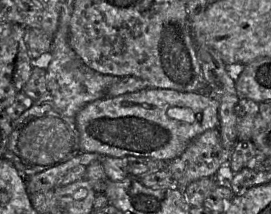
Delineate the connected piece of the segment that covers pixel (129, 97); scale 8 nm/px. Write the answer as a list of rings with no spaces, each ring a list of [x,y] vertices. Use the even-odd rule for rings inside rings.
[[[147,88],[113,98],[102,98],[85,105],[76,115],[76,127],[82,153],[97,153],[102,157],[146,157],[172,161],[188,144],[210,129],[219,128],[219,102],[208,93],[179,92],[172,89]]]

